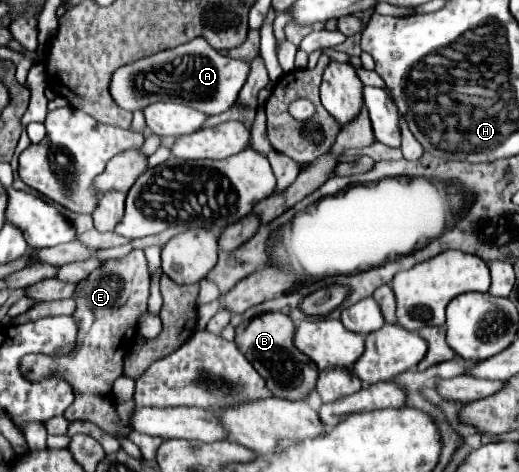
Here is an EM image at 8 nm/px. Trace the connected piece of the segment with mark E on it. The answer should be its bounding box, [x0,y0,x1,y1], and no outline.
[20,251,150,437]

